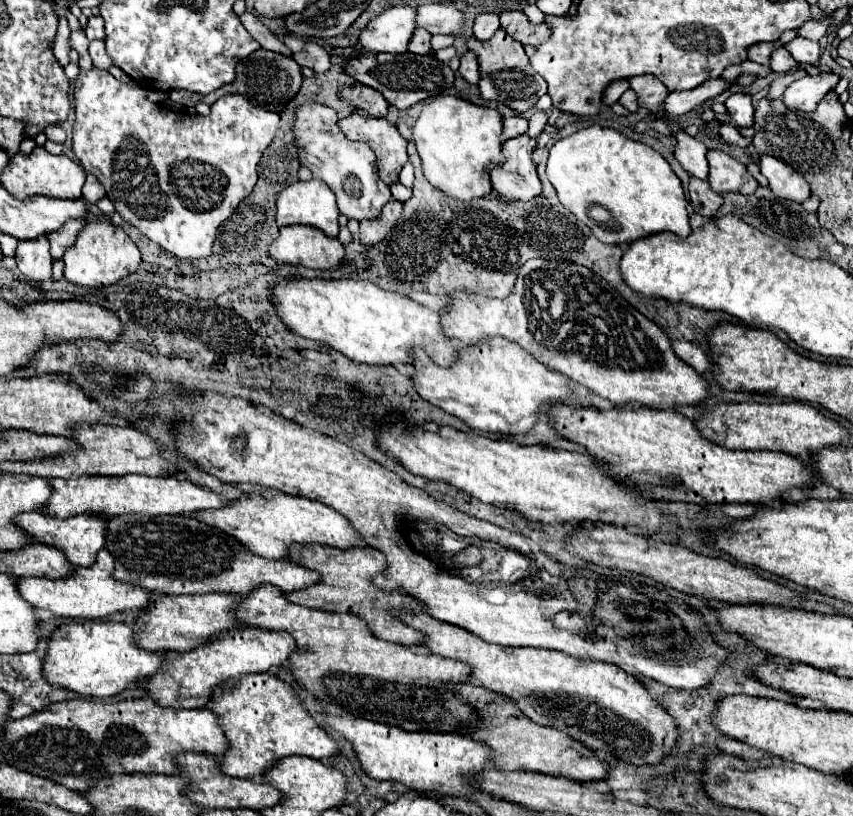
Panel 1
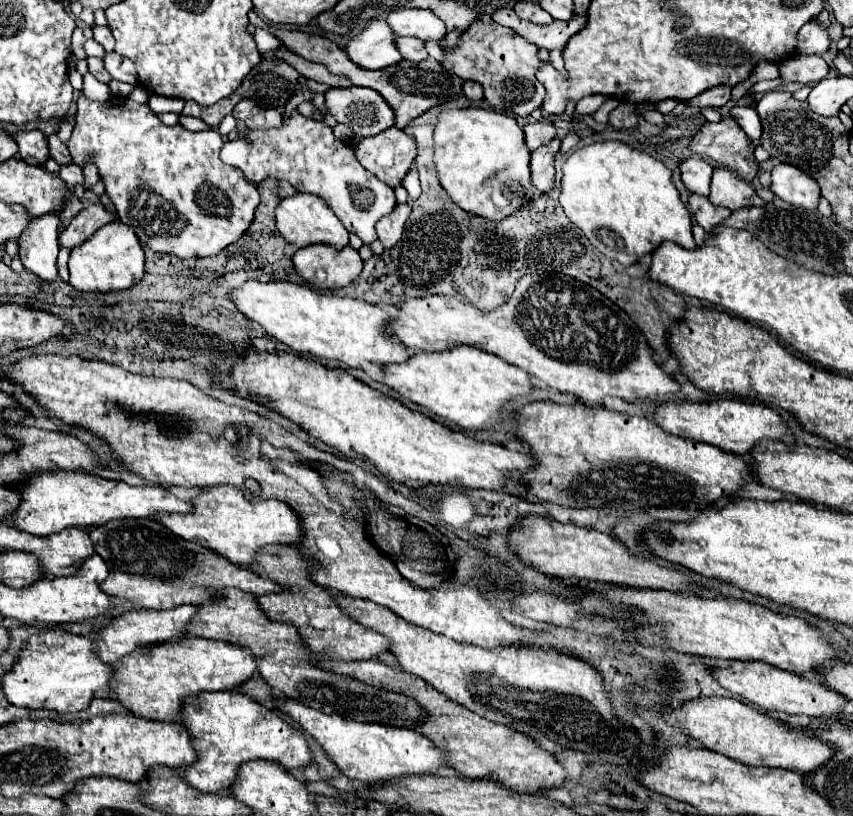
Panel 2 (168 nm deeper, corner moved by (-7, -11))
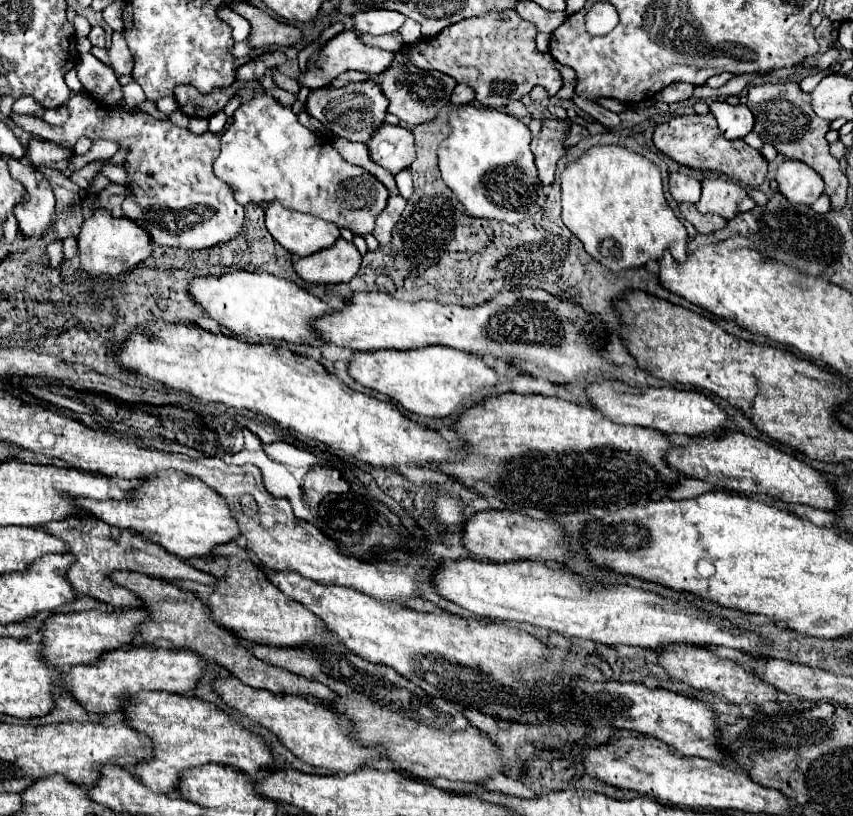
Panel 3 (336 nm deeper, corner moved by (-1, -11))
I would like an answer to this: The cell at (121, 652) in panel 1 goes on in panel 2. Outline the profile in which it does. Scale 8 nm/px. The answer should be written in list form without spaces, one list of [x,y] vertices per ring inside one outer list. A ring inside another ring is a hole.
[[[51,628],[29,636],[13,668],[3,676],[1,688],[5,698],[15,706],[67,714],[85,710],[97,692],[109,690],[111,678],[113,668],[95,656],[91,640]]]

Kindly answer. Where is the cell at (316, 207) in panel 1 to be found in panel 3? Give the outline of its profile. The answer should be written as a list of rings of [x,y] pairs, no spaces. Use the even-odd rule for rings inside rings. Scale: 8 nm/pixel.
[[[273,200],[265,210],[265,224],[271,236],[291,254],[309,256],[329,248],[339,238],[339,228],[313,214],[303,214]]]

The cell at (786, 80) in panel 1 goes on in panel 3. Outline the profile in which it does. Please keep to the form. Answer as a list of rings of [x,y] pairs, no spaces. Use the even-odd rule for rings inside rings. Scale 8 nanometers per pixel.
[[[816,72],[812,73],[806,78],[803,79],[803,81],[800,82],[800,88],[804,92],[811,92],[814,90],[819,84],[819,82],[825,77],[825,72]]]

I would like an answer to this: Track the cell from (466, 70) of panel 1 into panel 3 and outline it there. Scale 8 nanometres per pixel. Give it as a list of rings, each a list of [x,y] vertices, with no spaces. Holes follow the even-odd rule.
[[[457,84],[453,94],[451,94],[451,104],[461,106],[461,104],[471,104],[475,100],[475,90],[465,86],[465,84]]]

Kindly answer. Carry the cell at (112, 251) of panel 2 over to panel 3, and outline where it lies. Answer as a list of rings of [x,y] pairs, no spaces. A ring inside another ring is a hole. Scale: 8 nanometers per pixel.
[[[95,210],[83,224],[77,236],[77,248],[81,258],[81,272],[89,276],[115,278],[127,270],[133,270],[151,254],[149,236],[127,218],[113,218],[107,210]]]

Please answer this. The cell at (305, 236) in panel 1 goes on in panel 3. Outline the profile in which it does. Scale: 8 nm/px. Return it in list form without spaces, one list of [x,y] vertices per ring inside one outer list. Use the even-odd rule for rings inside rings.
[[[339,238],[331,248],[297,258],[295,272],[311,284],[341,284],[349,282],[361,266],[361,254],[353,242]]]

